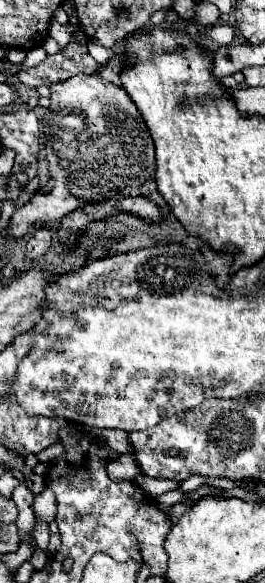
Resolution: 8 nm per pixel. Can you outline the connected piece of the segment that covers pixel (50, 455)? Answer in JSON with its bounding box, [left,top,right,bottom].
[36,443,64,463]

